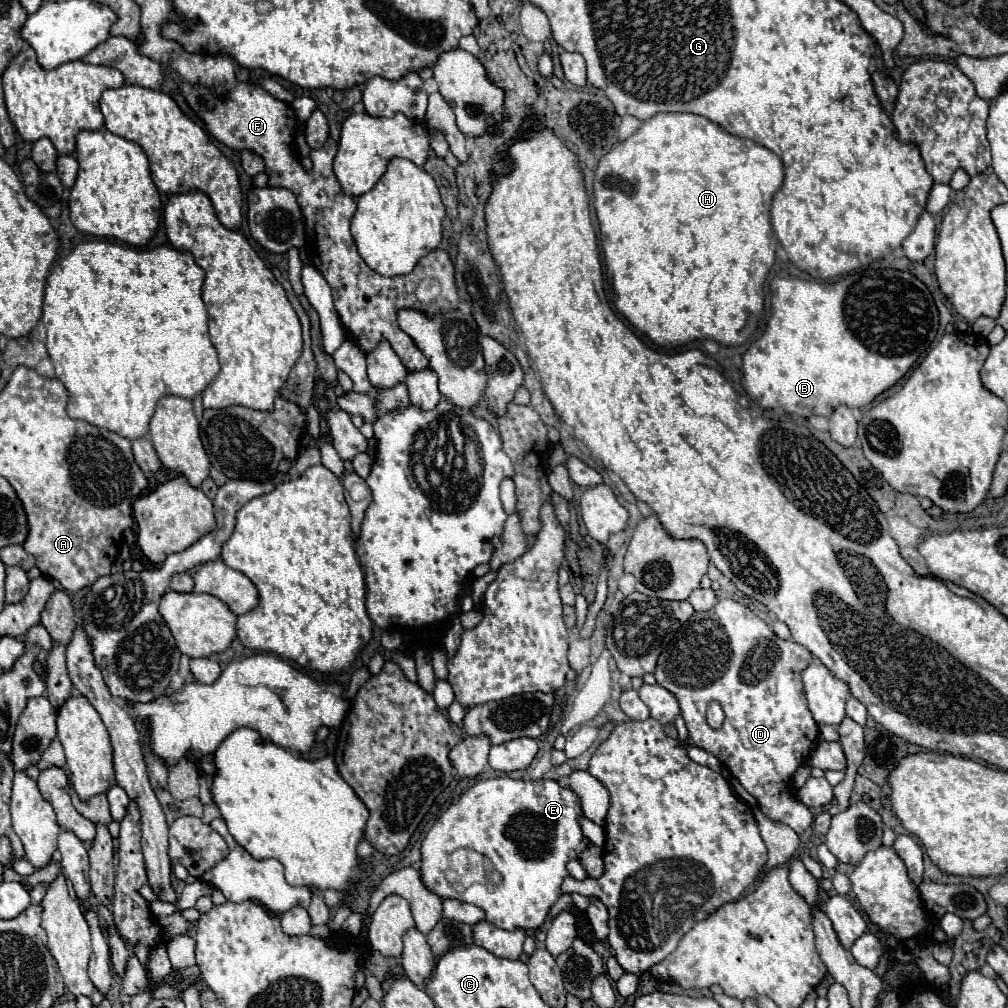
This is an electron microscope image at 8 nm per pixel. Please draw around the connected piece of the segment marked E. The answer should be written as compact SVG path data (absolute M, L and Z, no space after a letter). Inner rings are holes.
M497 777L497 779L483 779L477 781L461 799L459 803L451 805L431 827L427 837L423 839L423 861L421 861L421 877L423 883L443 899L461 899L461 901L471 901L479 905L487 921L507 929L539 929L547 917L555 901L561 897L561 883L569 875L567 863L571 859L579 859L581 853L587 849L589 839L583 835L579 817L583 815L579 797L569 789L563 787L559 781L551 779L539 779L539 781L521 781L521 779L511 779L511 777ZM507 835L523 835L523 855L519 853L519 847L515 841L511 841ZM457 849L479 849L485 859L485 881L503 881L497 887L479 887L475 895L475 887L469 887L465 893L457 893L451 889L451 885L445 879L445 861L449 861L449 855Z

